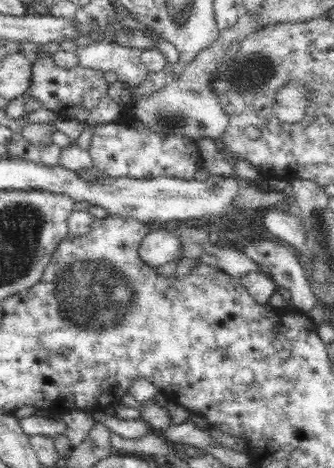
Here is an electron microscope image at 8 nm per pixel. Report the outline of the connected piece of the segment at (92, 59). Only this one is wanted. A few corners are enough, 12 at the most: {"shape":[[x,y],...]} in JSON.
{"shape":[[111,41],[76,50],[81,67],[113,71],[139,85],[148,69],[139,51]]}

